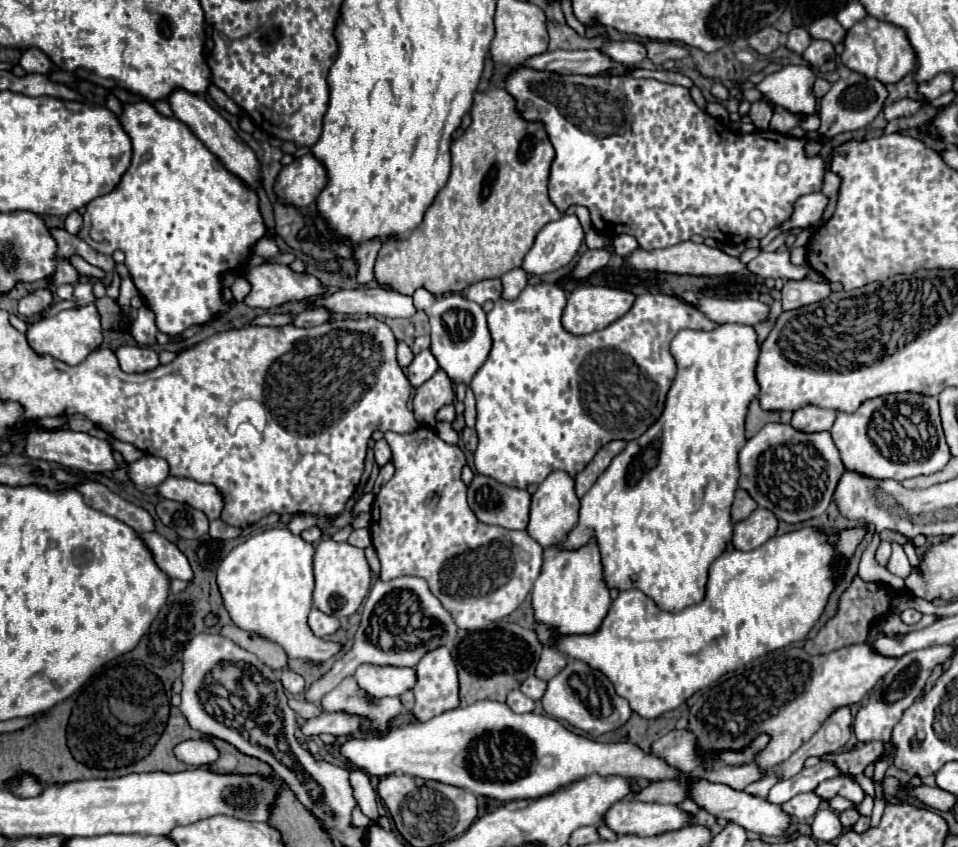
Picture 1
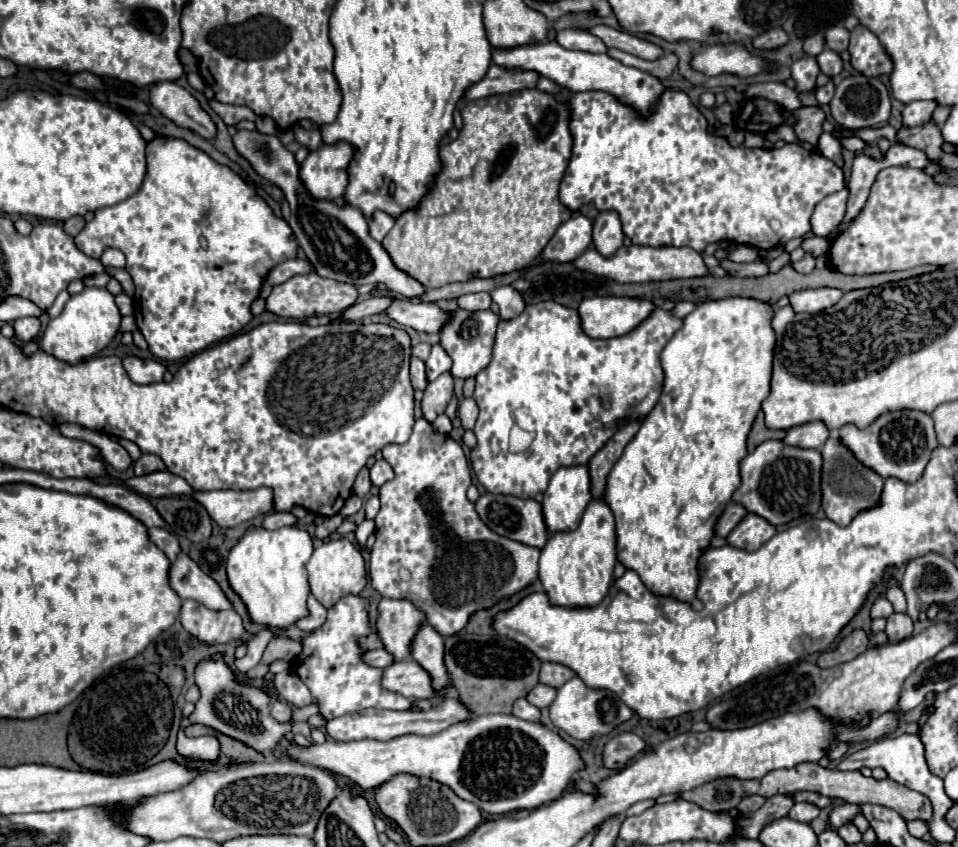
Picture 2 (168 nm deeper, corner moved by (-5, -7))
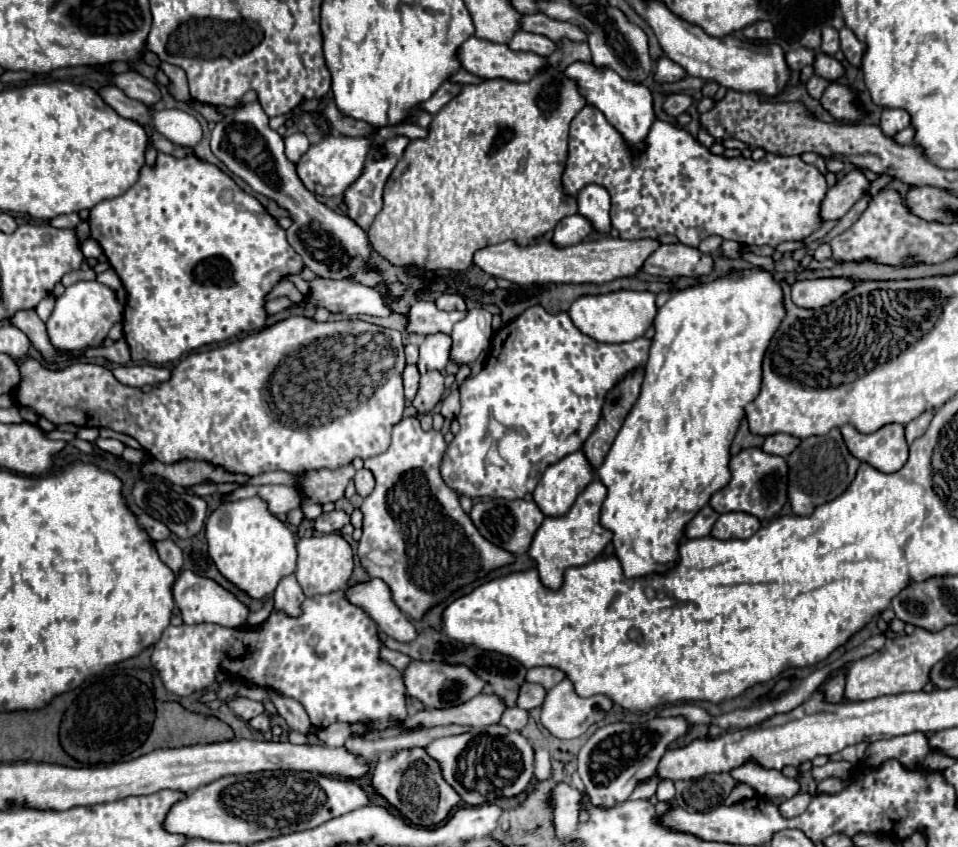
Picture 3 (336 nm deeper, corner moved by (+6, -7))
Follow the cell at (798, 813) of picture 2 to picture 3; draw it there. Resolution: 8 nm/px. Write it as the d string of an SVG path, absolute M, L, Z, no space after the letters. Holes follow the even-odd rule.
M799 793L797 797L791 797L789 801L781 803L781 805L779 805L779 811L781 811L783 817L793 819L793 817L799 817L801 813L805 813L809 801L811 801L811 795L807 795L807 793Z

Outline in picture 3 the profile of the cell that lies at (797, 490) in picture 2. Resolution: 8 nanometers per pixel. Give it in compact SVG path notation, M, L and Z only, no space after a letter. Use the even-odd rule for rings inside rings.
M759 447L743 449L735 457L731 457L729 463L731 469L731 481L727 487L717 491L709 505L717 509L717 513L727 513L727 511L743 511L749 515L755 515L759 521L767 521L777 517L785 505L789 505L789 467L787 461L779 455L769 455Z

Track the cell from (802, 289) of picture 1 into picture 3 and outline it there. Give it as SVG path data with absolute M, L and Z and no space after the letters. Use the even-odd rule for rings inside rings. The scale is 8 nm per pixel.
M811 279L811 281L797 281L791 287L791 301L803 309L819 309L835 301L843 293L853 287L851 281L845 279Z

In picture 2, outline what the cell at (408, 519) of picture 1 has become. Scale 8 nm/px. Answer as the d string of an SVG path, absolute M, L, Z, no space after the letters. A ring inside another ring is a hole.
M418 419L412 437L402 445L384 447L382 457L394 469L394 479L380 487L380 511L374 519L376 543L370 549L370 581L382 597L412 601L426 615L426 621L442 637L448 637L458 633L474 611L492 607L538 577L540 551L492 533L466 499L466 489L472 483L470 467L462 447L450 435L436 433L431 423Z

